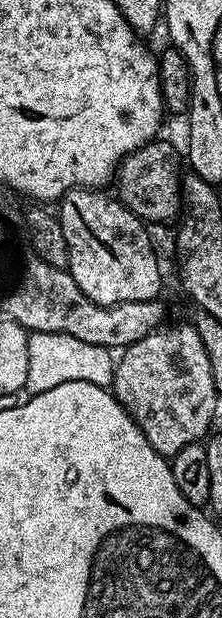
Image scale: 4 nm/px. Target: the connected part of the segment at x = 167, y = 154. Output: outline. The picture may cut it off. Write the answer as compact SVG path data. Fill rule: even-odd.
M157 138L149 144L142 145L125 156L116 169L114 177L115 195L120 203L125 204L136 216L145 222L153 220L156 224L164 224L167 220L175 221L181 215L180 178L182 160L176 157L176 148L168 140Z

